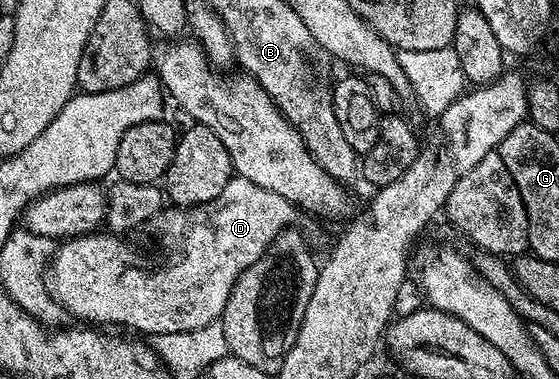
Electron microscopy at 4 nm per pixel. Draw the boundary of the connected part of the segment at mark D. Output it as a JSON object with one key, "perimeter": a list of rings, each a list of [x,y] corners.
{"perimeter":[[[234,174],[227,182],[227,186],[223,186],[223,194],[219,194],[219,198],[211,198],[211,202],[197,204],[194,208],[169,206],[153,217],[149,224],[149,229],[159,240],[161,246],[161,254],[159,255],[143,254],[131,246],[126,237],[107,230],[92,231],[82,236],[69,237],[62,243],[63,248],[57,256],[57,260],[61,263],[62,268],[67,270],[68,289],[65,292],[65,300],[63,299],[64,307],[68,313],[70,311],[83,320],[101,322],[103,324],[119,324],[141,332],[147,332],[151,334],[150,336],[158,336],[163,333],[194,332],[208,324],[216,324],[220,321],[223,310],[229,301],[228,297],[231,294],[231,290],[235,286],[237,279],[243,274],[243,270],[250,268],[267,251],[271,246],[271,242],[284,228],[298,223],[296,221],[297,215],[299,215],[297,205],[292,204],[287,198],[283,198],[283,194],[275,194],[275,190],[263,190],[263,186],[255,186],[255,182],[247,182],[247,178]]]}

